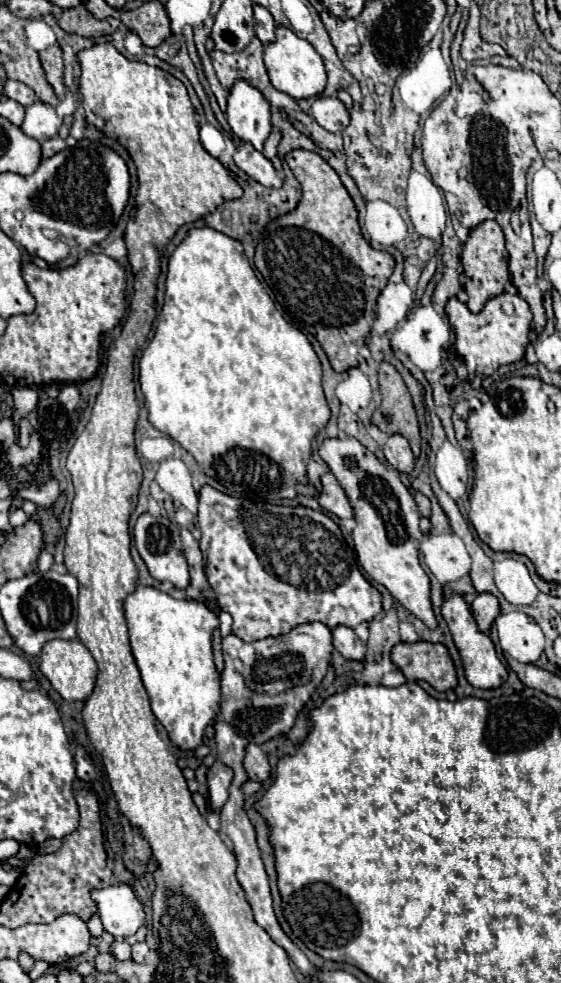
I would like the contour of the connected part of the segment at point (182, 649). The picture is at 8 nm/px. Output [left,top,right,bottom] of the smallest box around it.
[124,584,220,752]

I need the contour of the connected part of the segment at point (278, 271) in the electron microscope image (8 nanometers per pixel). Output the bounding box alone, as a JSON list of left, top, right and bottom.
[254,150,394,372]

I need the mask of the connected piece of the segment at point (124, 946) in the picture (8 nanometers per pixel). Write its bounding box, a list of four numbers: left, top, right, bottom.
[112,940,132,960]

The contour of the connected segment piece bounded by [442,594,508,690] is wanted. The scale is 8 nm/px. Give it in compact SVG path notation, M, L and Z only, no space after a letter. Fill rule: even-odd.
M454 594L450 598L444 598L444 604L442 604L442 618L446 620L448 628L450 628L450 634L452 634L452 640L460 652L460 658L462 658L462 666L464 666L464 676L466 680L474 686L474 688L482 688L482 690L492 690L492 688L498 688L506 682L508 678L508 670L504 668L504 664L500 662L500 658L496 656L496 650L494 650L494 644L492 640L482 634L470 614L470 608L466 604L466 600L460 596L460 594Z

